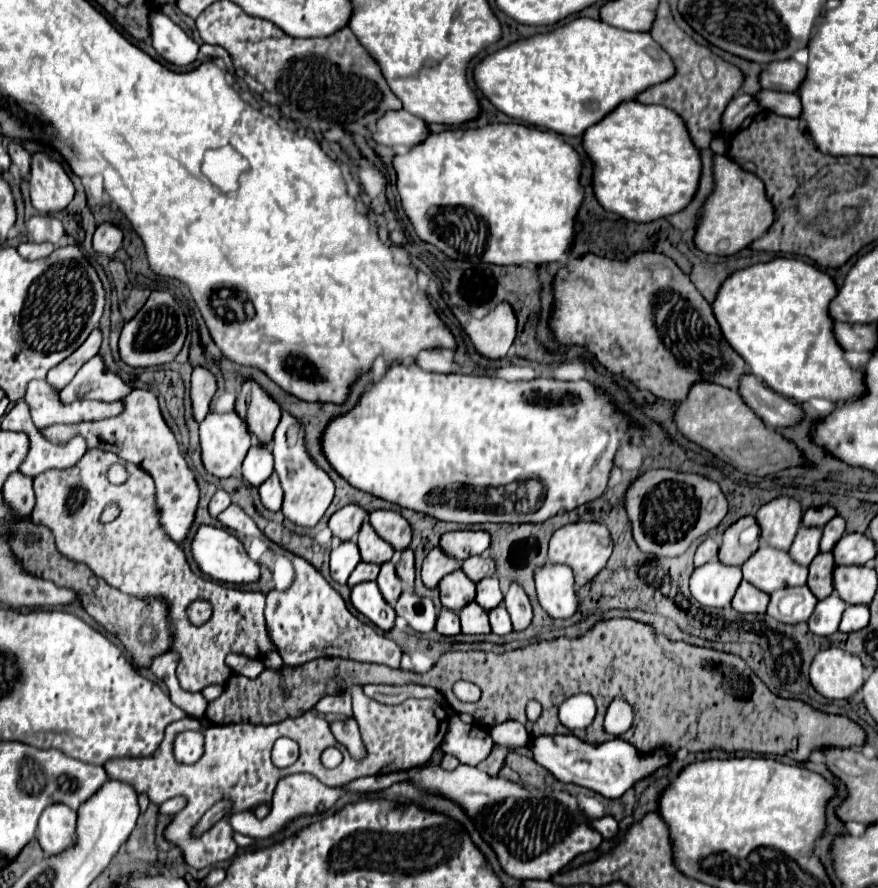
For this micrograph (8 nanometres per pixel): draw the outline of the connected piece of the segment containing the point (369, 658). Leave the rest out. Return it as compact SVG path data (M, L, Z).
M292 558L294 562L294 582L286 590L270 590L266 594L266 620L268 620L268 630L272 636L272 642L278 646L278 652L284 660L286 666L302 666L314 658L320 656L338 656L338 658L350 658L358 662L376 662L384 664L390 668L400 668L400 654L402 650L386 636L378 634L372 626L360 622L344 604L342 596L322 578L322 574L306 560L302 558Z

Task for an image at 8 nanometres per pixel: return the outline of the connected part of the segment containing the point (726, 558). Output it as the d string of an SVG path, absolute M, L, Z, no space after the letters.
M744 516L738 522L734 522L730 528L726 528L724 540L722 540L722 546L720 546L720 552L718 552L718 558L720 558L722 564L740 566L756 552L758 542L752 542L748 546L740 544L740 532L754 526L754 524L756 524L756 520L752 516Z

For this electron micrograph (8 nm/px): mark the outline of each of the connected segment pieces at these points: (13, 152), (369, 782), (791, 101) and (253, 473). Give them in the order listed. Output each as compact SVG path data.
M10 142L8 154L10 154L10 158L12 158L12 164L18 166L20 178L26 178L28 172L30 172L30 154L22 148L20 142Z
M292 774L292 776L286 776L284 780L280 780L280 784L276 786L270 814L264 820L258 820L252 812L238 812L236 816L232 816L230 824L232 824L232 828L236 832L240 832L244 836L250 836L250 838L256 838L256 840L258 838L272 838L278 832L282 832L288 822L292 822L292 820L296 820L300 816L314 816L314 814L322 814L322 812L330 810L340 800L342 794L348 794L348 792L368 794L368 792L384 790L386 788L386 780L388 780L386 776L364 776L364 778L348 782L344 788L330 788L330 786L324 786L312 774Z
M760 90L754 98L760 104L760 108L770 110L774 114L788 116L788 118L798 118L798 114L800 114L800 100L796 100L796 94Z
M252 444L252 448L248 450L248 456L244 458L242 464L242 478L258 488L262 482L266 482L272 476L272 452L270 448L260 448L260 444Z

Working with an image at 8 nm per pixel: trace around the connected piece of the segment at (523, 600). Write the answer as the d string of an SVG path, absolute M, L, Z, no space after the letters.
M512 582L506 596L504 596L504 606L512 618L512 624L514 624L514 630L524 630L526 626L530 626L532 622L532 606L530 606L530 600L526 596L526 592L516 584Z

